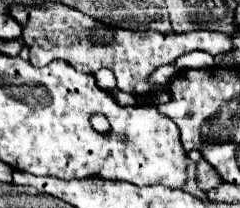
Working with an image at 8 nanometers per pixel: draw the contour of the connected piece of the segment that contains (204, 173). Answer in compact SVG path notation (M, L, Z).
M201 159L197 163L197 181L199 181L199 189L203 189L203 191L211 191L213 187L223 183L219 173L205 159Z

